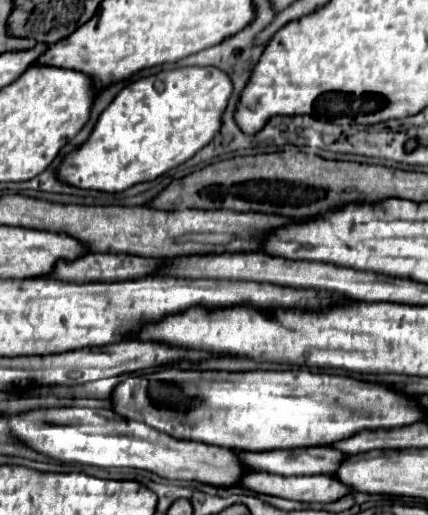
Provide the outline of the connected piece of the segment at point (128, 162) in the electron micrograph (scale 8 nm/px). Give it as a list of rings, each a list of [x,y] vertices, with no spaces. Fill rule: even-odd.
[[[177,67],[133,81],[101,113],[91,137],[63,159],[59,179],[107,193],[151,181],[191,159],[219,135],[231,93],[231,77],[217,67]]]

